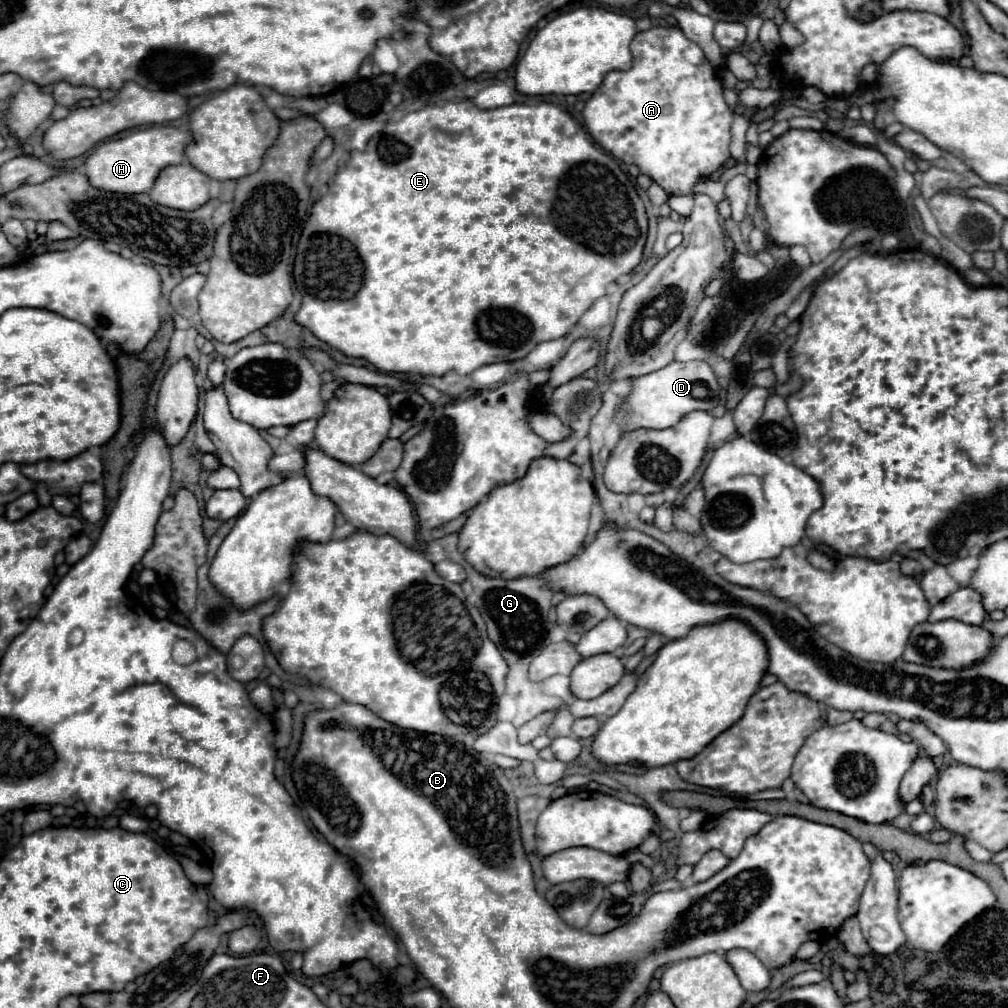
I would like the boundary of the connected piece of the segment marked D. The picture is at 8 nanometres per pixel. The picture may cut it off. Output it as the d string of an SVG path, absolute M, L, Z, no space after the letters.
M673 361L655 373L639 377L627 397L627 405L631 411L623 415L623 431L639 427L669 429L691 411L713 411L721 405L721 387L713 369L705 361Z

